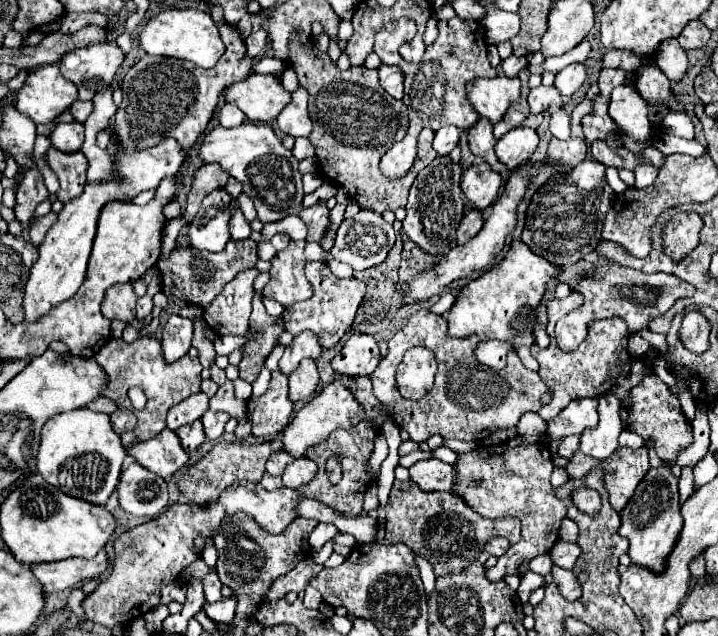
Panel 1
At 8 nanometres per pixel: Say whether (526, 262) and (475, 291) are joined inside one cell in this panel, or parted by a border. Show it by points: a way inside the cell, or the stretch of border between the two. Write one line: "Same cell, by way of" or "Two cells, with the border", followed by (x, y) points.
Same cell, by way of (503, 287)

